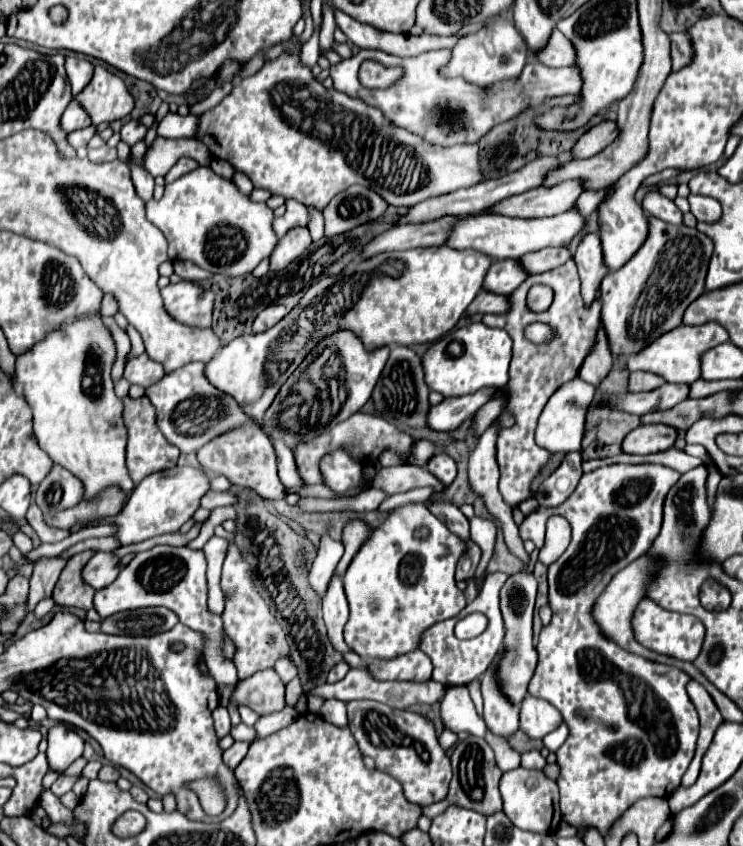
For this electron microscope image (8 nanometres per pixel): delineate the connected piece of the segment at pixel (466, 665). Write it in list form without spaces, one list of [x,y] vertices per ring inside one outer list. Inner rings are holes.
[[[490,573],[484,583],[482,583],[482,589],[478,593],[478,597],[468,603],[458,617],[454,619],[446,619],[442,623],[436,623],[434,627],[426,629],[424,635],[422,635],[422,641],[420,641],[420,649],[432,659],[432,665],[434,665],[434,671],[432,671],[432,679],[434,681],[440,681],[442,685],[446,687],[452,687],[452,685],[468,685],[472,679],[480,677],[488,665],[492,663],[496,651],[500,649],[502,641],[504,641],[504,623],[502,623],[502,613],[500,610],[500,597],[499,591],[502,589],[502,583],[506,583],[508,575],[506,573]],[[474,611],[482,611],[486,617],[488,617],[488,627],[482,635],[474,637],[474,639],[468,639],[468,641],[456,641],[458,645],[454,645],[452,641],[452,627],[456,625],[456,621],[460,621],[462,617],[466,617],[468,613],[474,613]]]

